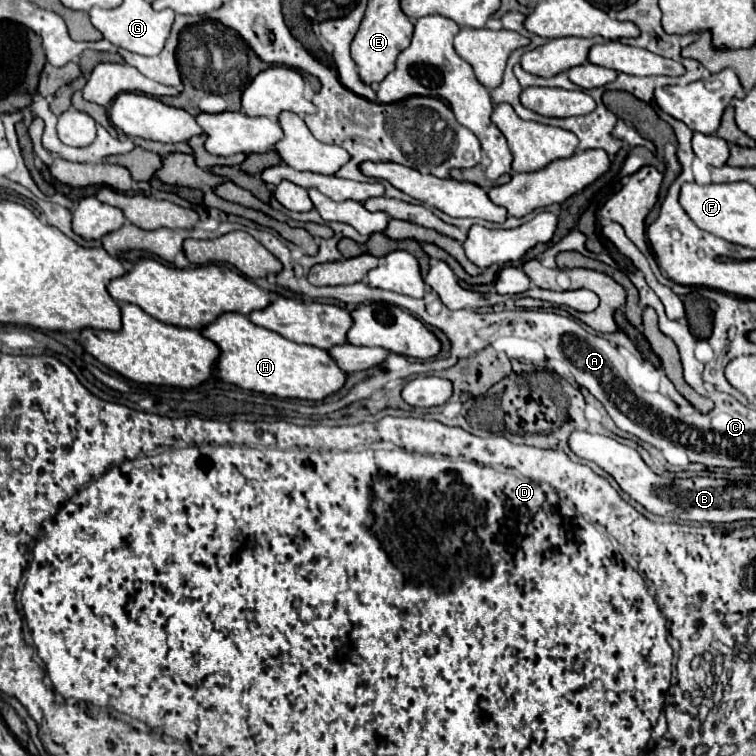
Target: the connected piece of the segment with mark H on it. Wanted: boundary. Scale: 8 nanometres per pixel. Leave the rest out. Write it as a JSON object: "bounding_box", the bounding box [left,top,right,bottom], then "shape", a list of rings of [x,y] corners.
{"bounding_box":[201,313,347,401],"shape":[[[225,313],[201,333],[221,349],[221,357],[217,361],[219,377],[241,389],[285,399],[321,401],[345,385],[347,375],[325,349],[293,343],[275,331],[255,325],[247,315]]]}

